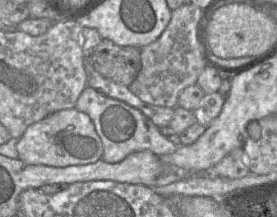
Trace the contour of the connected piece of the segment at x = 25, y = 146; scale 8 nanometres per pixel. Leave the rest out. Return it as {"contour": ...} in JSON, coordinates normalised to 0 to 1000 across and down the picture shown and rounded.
{"contour":[[[271,498],[213,507],[97,585],[58,664],[65,733],[94,756],[238,770],[368,733],[372,664],[325,539]]]}

